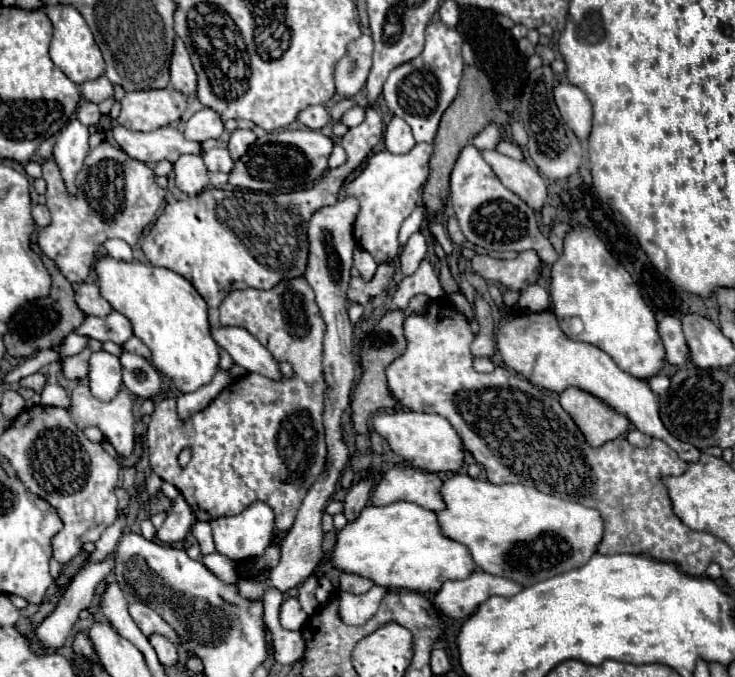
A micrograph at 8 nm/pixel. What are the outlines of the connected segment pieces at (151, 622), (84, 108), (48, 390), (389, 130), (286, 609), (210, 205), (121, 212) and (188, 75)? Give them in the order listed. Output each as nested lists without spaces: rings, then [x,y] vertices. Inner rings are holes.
[[[130,602],[128,604],[128,610],[130,610],[130,616],[132,616],[132,620],[136,622],[136,626],[146,634],[146,636],[150,636],[152,632],[160,632],[160,634],[164,634],[170,642],[178,642],[178,636],[176,636],[176,632],[162,620],[162,616],[156,612],[156,610],[152,610],[148,604],[142,604],[142,602]]]
[[[84,102],[84,104],[78,106],[76,116],[78,116],[78,120],[80,120],[82,124],[94,126],[94,124],[98,124],[98,120],[100,120],[102,114],[100,114],[100,110],[98,110],[98,104],[94,104],[94,102]]]
[[[47,384],[41,394],[41,404],[45,406],[62,407],[69,409],[71,400],[65,389],[59,384]]]
[[[394,116],[394,118],[386,124],[384,144],[386,144],[386,150],[388,150],[388,152],[402,154],[402,152],[408,152],[410,148],[414,148],[416,140],[412,138],[410,126],[408,126],[402,118]]]
[[[286,598],[280,606],[280,622],[288,630],[300,630],[306,622],[308,614],[302,610],[300,602],[296,598]]]
[[[366,106],[364,122],[360,126],[348,128],[348,132],[340,138],[340,146],[348,156],[346,162],[338,168],[326,170],[324,176],[312,188],[298,190],[294,194],[278,194],[278,196],[266,192],[258,194],[252,190],[204,190],[194,198],[168,204],[164,212],[158,216],[150,234],[146,236],[146,258],[154,266],[164,266],[170,268],[172,272],[178,272],[180,276],[190,280],[190,284],[196,282],[198,294],[206,300],[210,308],[218,308],[232,290],[244,290],[244,288],[270,290],[282,280],[302,278],[306,272],[308,252],[310,252],[306,226],[312,214],[324,206],[334,206],[338,202],[338,192],[346,176],[362,164],[362,160],[370,154],[370,150],[380,142],[382,132],[384,132],[382,116],[372,106]]]
[[[106,140],[86,156],[84,168],[78,174],[78,196],[68,196],[58,166],[52,158],[42,164],[42,170],[48,184],[46,206],[52,214],[52,222],[38,232],[38,246],[48,258],[56,262],[60,272],[72,284],[86,280],[104,240],[122,238],[134,246],[144,226],[154,220],[166,196],[166,190],[156,184],[152,168],[130,158],[126,152]]]
[[[176,38],[174,42],[174,52],[170,60],[170,84],[186,94],[194,94],[196,90],[196,72],[192,68],[188,50],[180,38]]]

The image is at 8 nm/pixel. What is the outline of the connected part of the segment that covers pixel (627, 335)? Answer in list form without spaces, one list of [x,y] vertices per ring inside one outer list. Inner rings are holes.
[[[588,226],[570,228],[564,252],[552,264],[552,310],[570,340],[602,348],[614,362],[636,378],[652,378],[662,368],[662,348],[654,312],[644,302],[628,270],[614,260],[604,240]],[[562,316],[562,318],[560,318]]]

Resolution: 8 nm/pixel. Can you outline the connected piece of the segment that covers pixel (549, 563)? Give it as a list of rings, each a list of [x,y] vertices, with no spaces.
[[[454,474],[442,482],[440,496],[446,504],[444,510],[436,512],[442,534],[464,544],[470,550],[476,568],[494,576],[514,580],[520,586],[530,586],[538,580],[556,576],[558,572],[578,568],[578,564],[586,564],[586,560],[594,556],[598,540],[602,540],[604,526],[598,510],[586,508],[578,502],[542,494],[536,488],[524,484],[492,484],[468,474]]]

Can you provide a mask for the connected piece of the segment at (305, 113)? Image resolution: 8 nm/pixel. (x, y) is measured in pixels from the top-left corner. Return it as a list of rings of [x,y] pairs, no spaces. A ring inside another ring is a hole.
[[[308,106],[298,114],[298,122],[308,126],[310,130],[320,130],[330,124],[330,116],[324,106]]]

